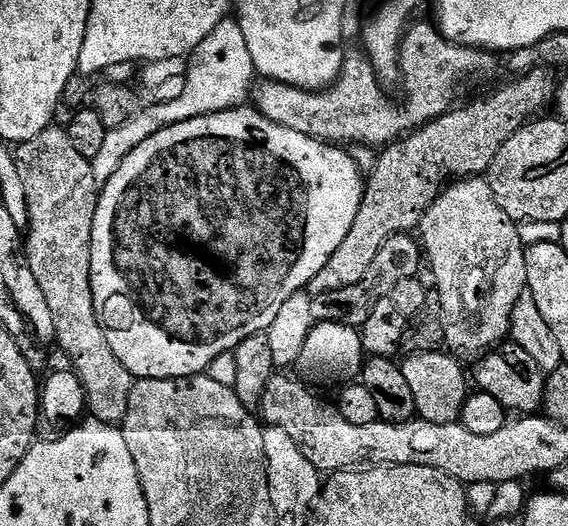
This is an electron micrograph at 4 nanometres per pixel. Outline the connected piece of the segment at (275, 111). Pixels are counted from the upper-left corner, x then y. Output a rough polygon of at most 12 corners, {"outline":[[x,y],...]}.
{"outline":[[435,24],[400,44],[404,105],[367,57],[313,91],[261,80],[255,108],[325,143],[387,147],[494,76],[497,54]]}

